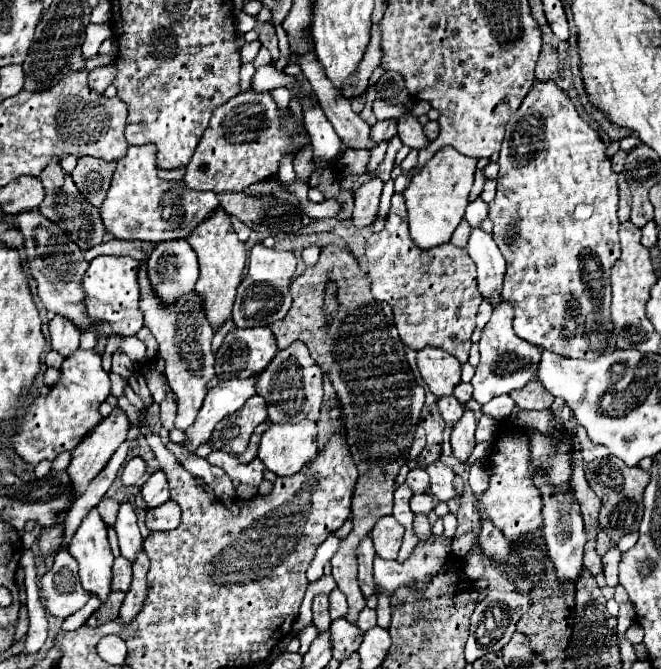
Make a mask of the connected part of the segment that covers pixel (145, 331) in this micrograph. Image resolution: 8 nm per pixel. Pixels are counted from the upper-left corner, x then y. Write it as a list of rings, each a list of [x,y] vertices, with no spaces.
[[[143,326],[143,328],[137,332],[137,338],[147,346],[147,360],[153,362],[155,356],[157,356],[157,340],[155,340],[155,336],[151,334],[149,328]]]

